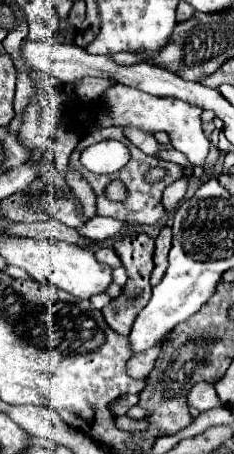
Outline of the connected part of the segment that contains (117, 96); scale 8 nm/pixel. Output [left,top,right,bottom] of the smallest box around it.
[97,85,209,177]

